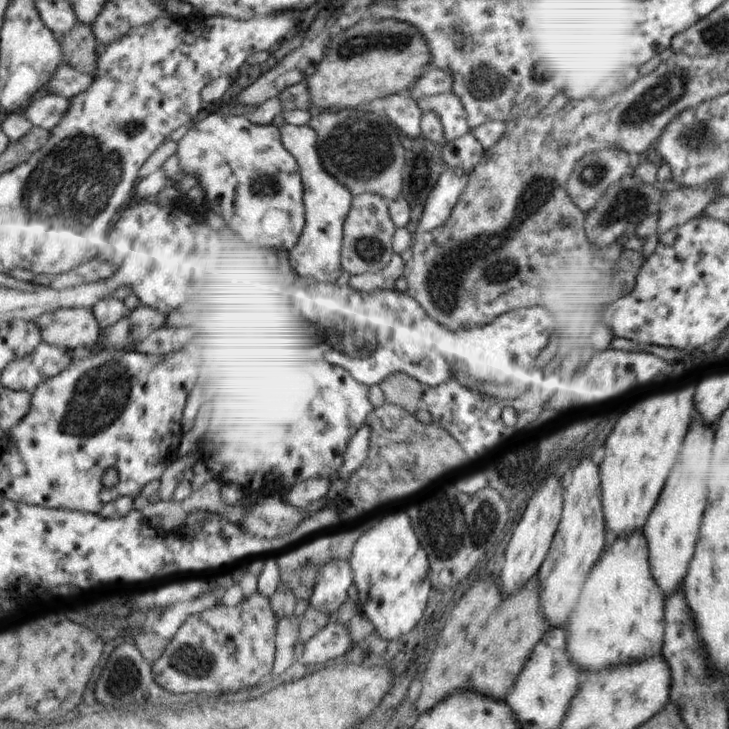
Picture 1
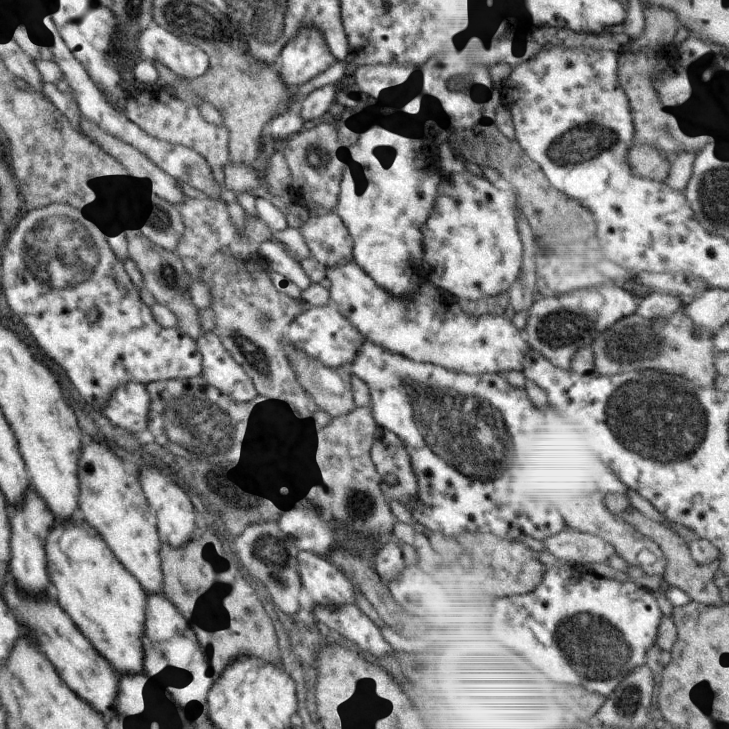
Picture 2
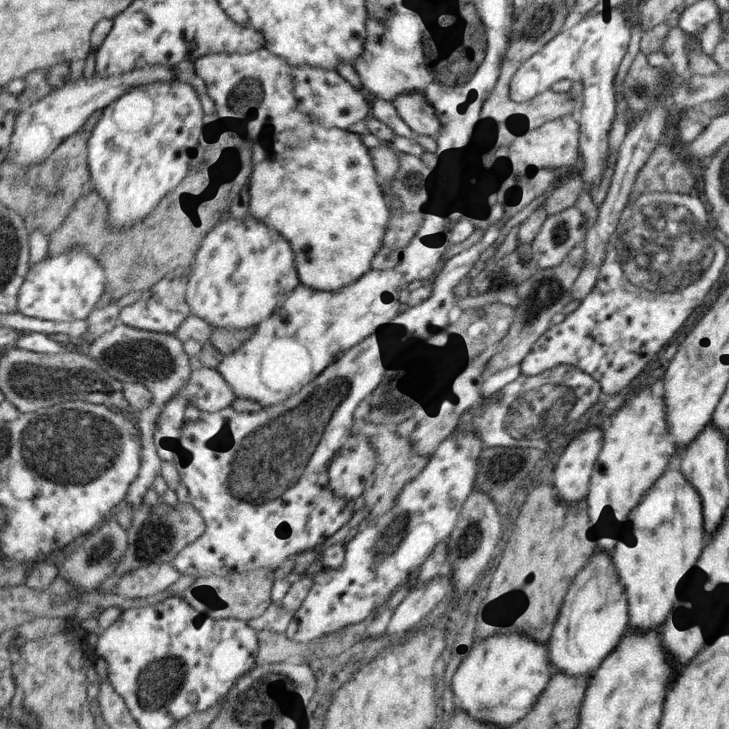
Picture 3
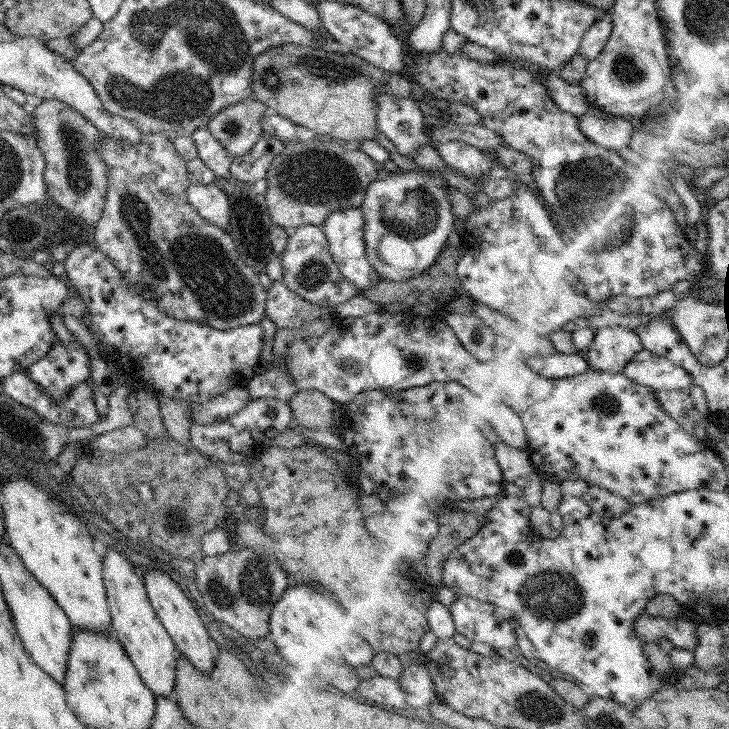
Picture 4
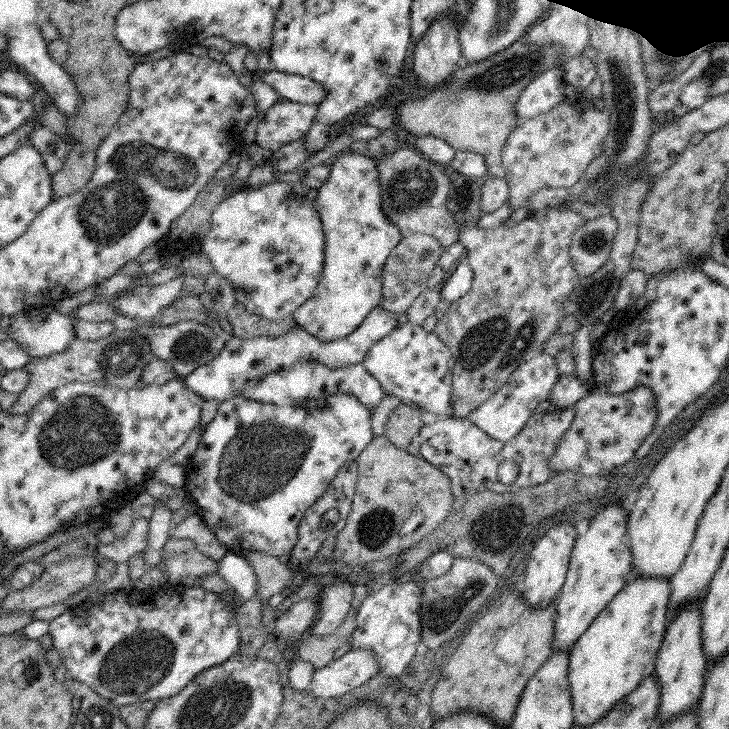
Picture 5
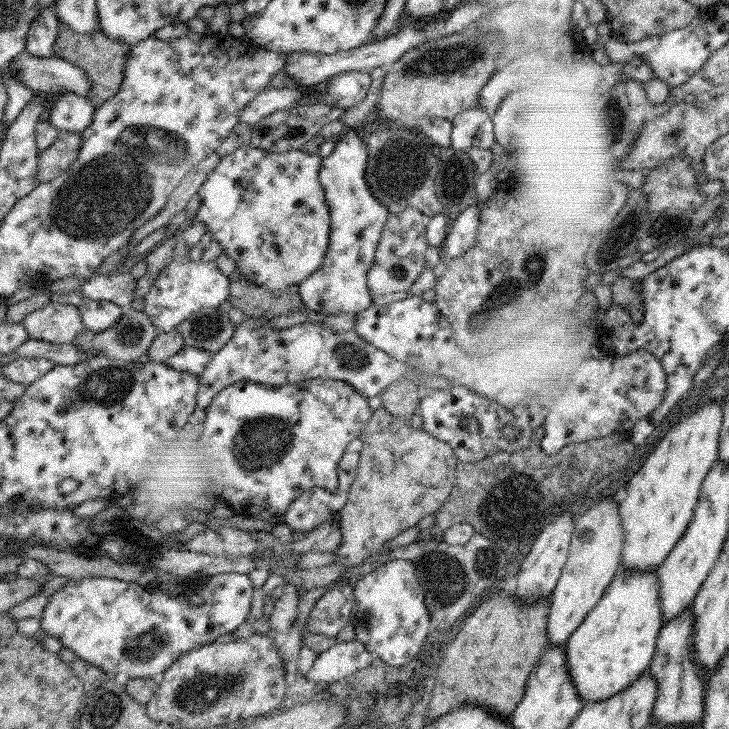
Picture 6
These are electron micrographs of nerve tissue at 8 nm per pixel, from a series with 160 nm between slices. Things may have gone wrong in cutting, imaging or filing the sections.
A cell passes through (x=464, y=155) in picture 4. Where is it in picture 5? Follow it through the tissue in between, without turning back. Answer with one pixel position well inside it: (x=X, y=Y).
(x=271, y=243)

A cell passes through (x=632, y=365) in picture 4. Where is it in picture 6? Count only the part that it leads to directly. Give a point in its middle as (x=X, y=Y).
(x=25, y=371)

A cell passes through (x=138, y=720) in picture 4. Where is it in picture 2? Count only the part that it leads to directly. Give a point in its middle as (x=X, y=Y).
(x=108, y=606)

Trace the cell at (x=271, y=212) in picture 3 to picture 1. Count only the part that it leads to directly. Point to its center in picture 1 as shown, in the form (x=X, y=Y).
(x=319, y=258)

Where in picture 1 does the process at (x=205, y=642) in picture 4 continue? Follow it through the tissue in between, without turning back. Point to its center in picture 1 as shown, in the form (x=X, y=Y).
(x=540, y=520)

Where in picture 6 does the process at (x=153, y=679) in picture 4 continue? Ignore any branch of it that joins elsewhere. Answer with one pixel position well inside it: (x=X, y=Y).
(x=595, y=555)

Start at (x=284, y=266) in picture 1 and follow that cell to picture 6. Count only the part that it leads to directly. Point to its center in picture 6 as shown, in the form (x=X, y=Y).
(x=255, y=302)

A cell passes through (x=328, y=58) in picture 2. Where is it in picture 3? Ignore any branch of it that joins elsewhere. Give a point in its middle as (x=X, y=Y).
(x=414, y=109)

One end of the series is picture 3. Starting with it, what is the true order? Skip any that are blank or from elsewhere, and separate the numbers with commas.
3, 2, 5, 6, 1, 4

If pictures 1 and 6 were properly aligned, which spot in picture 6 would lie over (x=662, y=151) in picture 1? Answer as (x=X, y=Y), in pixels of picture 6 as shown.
(x=686, y=176)

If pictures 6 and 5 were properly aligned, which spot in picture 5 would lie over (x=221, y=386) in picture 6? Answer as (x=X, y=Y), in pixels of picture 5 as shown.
(x=223, y=407)

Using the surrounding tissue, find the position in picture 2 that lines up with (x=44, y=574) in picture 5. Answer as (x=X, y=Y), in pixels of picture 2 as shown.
(x=681, y=558)

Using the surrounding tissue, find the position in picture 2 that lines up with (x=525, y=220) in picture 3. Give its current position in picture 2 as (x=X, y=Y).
(x=202, y=205)

